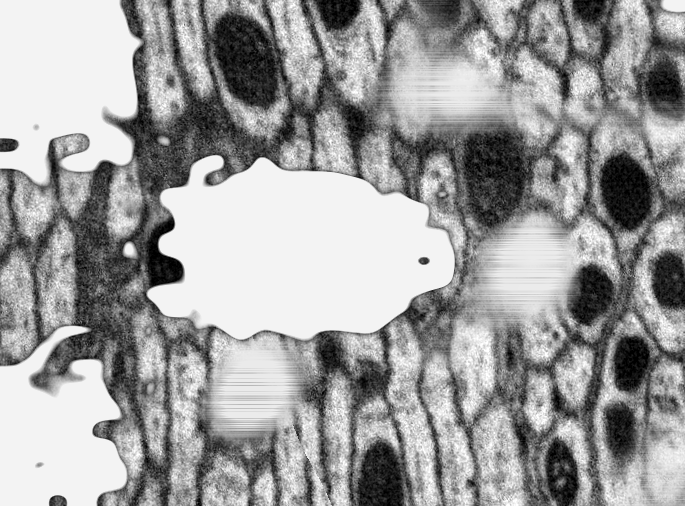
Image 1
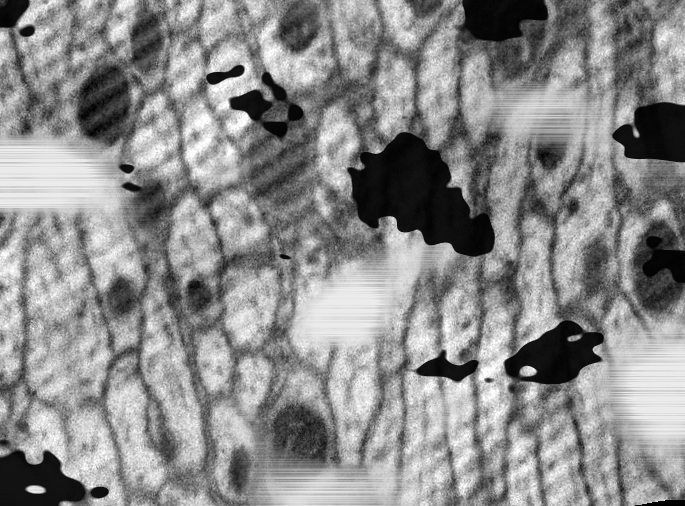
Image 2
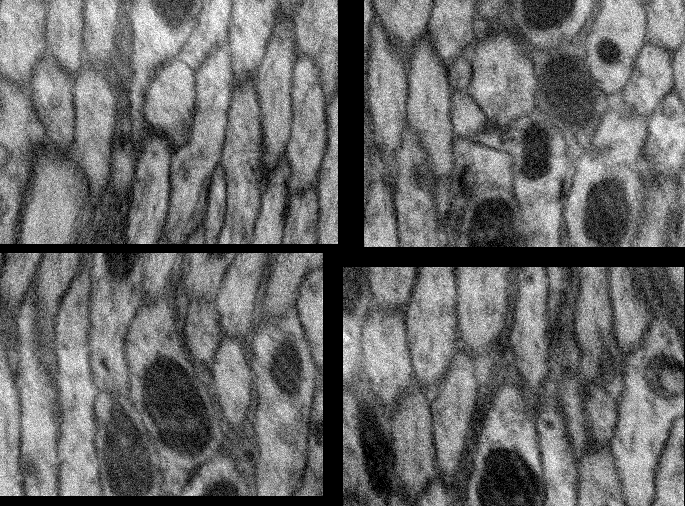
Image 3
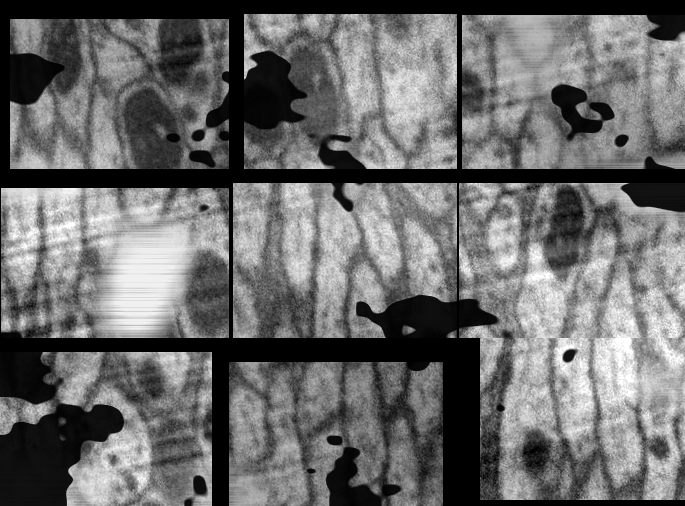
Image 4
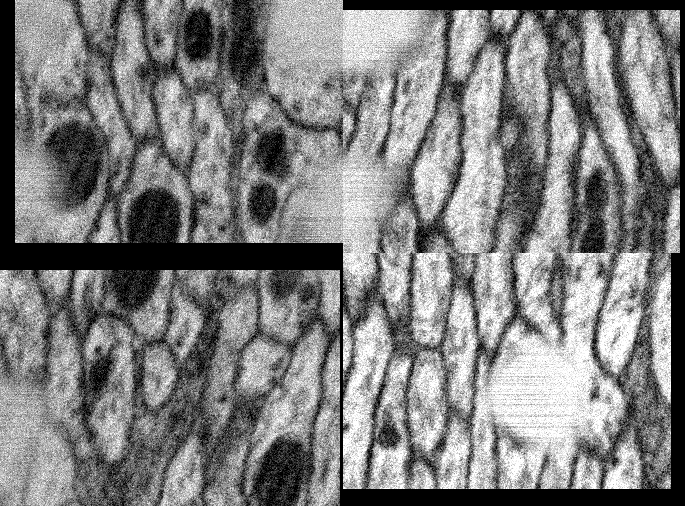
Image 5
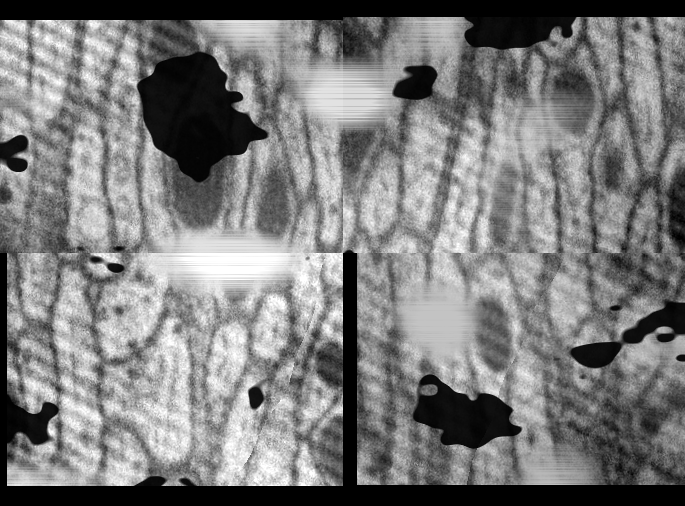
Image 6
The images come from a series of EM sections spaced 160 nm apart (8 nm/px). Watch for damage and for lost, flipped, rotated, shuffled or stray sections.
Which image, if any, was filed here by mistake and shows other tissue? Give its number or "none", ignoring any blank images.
none

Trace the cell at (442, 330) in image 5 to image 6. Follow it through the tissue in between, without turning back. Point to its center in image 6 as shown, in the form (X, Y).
(298, 24)

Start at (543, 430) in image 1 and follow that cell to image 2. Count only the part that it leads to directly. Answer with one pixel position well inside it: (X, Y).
(255, 374)

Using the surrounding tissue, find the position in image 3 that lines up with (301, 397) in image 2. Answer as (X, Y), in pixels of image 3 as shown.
(159, 374)

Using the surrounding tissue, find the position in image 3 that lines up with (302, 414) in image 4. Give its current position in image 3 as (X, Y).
(199, 61)

